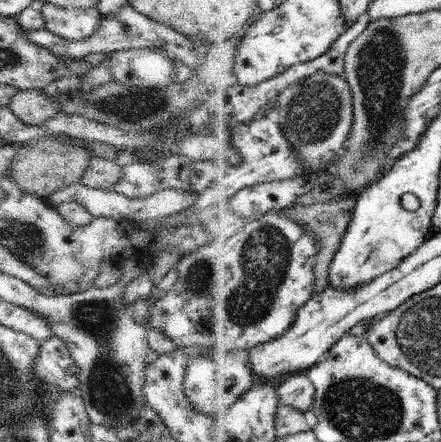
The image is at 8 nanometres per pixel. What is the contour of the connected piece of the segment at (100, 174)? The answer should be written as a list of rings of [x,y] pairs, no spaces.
[[[93,155],[79,182],[96,189],[112,190],[112,185],[116,185],[120,179],[122,168],[118,163]]]

